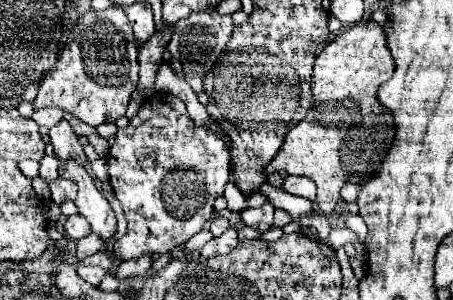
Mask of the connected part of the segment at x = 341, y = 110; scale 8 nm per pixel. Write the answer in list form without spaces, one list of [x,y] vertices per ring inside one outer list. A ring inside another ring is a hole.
[[[360,20],[360,24],[334,36],[316,56],[310,86],[314,106],[308,110],[304,122],[290,128],[284,146],[276,158],[264,168],[264,174],[286,172],[308,176],[316,182],[318,208],[331,214],[340,200],[344,184],[364,184],[372,178],[388,150],[392,148],[394,116],[376,98],[378,86],[392,78],[394,62],[386,44],[386,34],[374,20]]]

